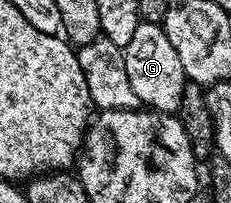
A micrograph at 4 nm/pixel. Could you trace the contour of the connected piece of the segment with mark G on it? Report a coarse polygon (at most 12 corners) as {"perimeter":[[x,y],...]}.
{"perimeter":[[140,22],[123,48],[140,104],[178,112],[189,80],[162,26]]}

